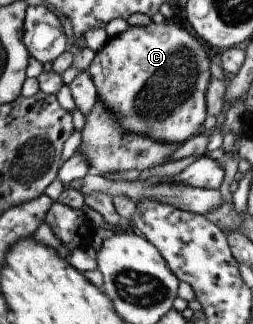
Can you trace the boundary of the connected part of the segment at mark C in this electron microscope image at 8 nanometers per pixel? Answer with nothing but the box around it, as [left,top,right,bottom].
[89,19,211,144]

